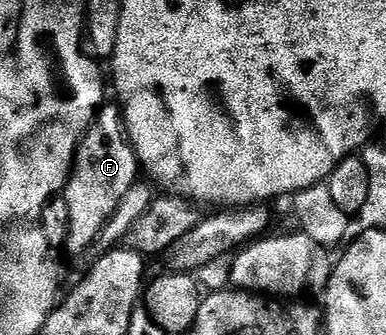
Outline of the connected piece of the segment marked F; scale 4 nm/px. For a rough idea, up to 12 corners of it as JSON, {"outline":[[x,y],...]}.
{"outline":[[102,105],[63,191],[64,249],[92,247],[139,180],[120,105]]}

